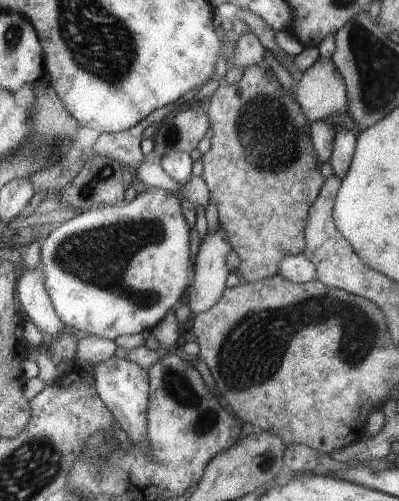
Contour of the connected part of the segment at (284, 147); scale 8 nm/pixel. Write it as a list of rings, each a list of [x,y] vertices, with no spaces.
[[[255,62],[249,65],[243,74],[243,77],[235,83],[221,85],[212,95],[208,116],[210,119],[210,127],[213,130],[212,144],[210,149],[202,155],[203,173],[201,178],[205,180],[210,191],[211,198],[215,200],[218,207],[219,224],[228,233],[232,249],[237,253],[241,264],[238,273],[243,277],[244,281],[250,282],[265,277],[271,277],[278,273],[279,264],[285,256],[296,256],[305,253],[306,249],[306,219],[310,216],[310,209],[314,205],[314,201],[318,199],[318,193],[325,183],[325,179],[320,171],[320,163],[315,153],[313,139],[310,136],[310,121],[305,119],[305,115],[301,111],[299,102],[296,102],[294,95],[284,88],[279,82],[273,71],[267,72],[267,67],[261,67],[261,64]]]

